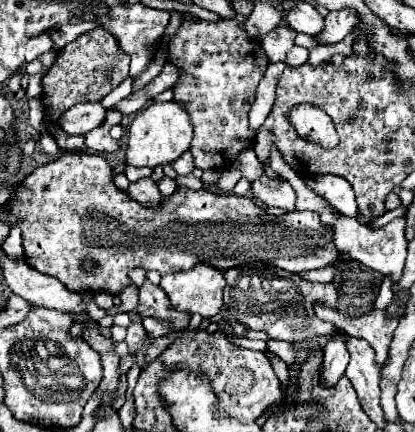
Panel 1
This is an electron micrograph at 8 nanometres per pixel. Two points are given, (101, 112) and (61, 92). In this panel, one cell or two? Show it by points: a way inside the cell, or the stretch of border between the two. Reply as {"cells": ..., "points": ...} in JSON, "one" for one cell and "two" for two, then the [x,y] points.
{"cells":"two","points":[[85,136],[69,135],[69,133],[63,131],[60,120],[71,107],[79,103],[101,102]]}

